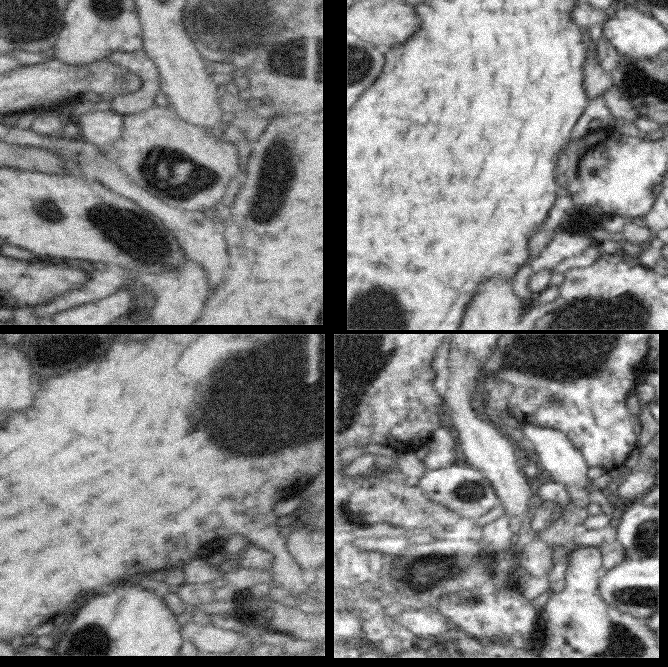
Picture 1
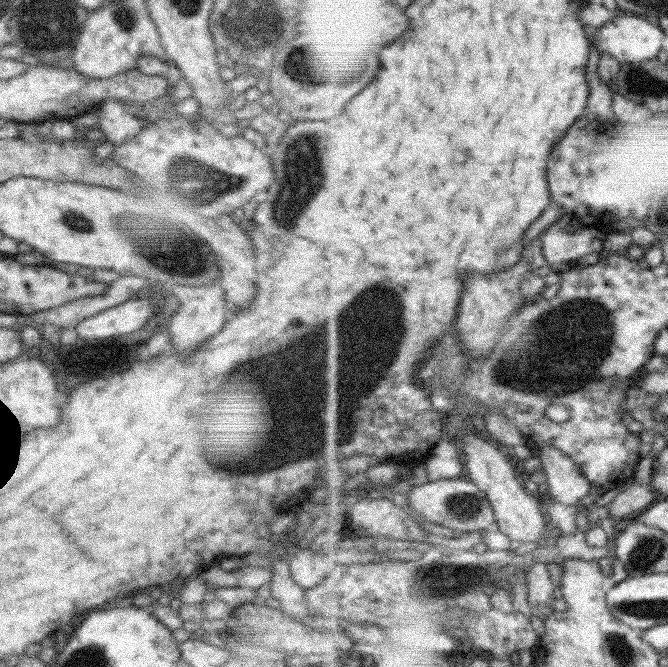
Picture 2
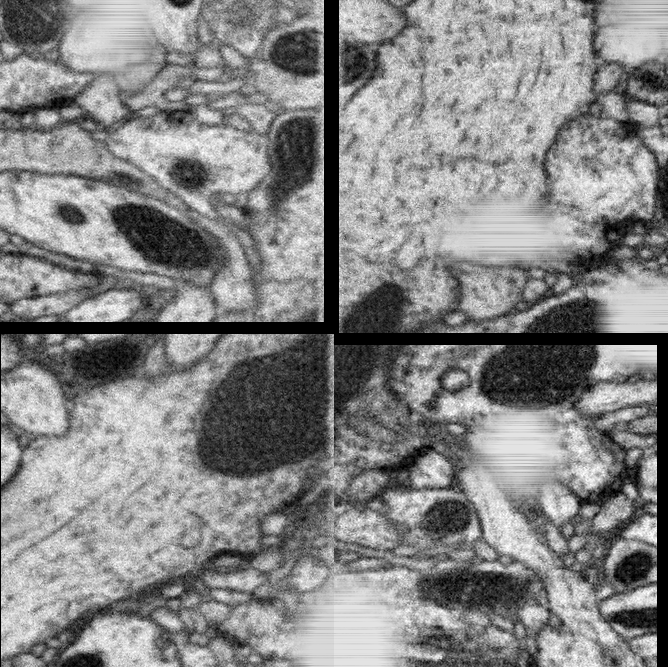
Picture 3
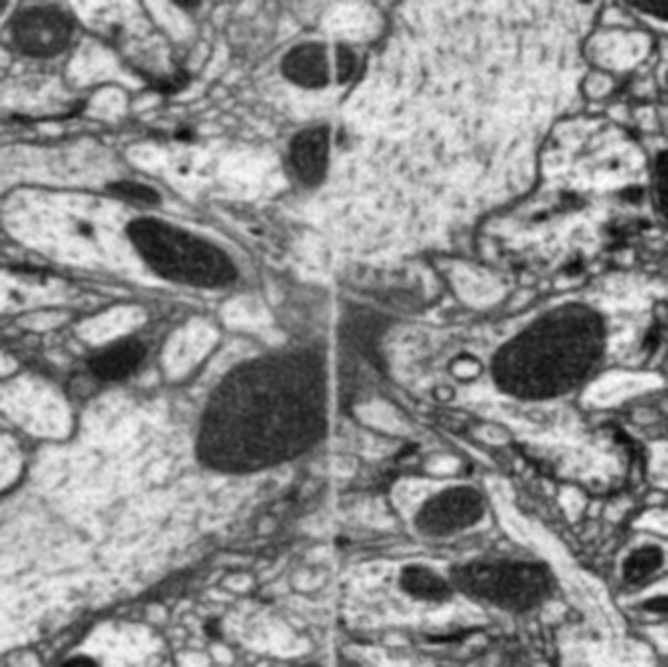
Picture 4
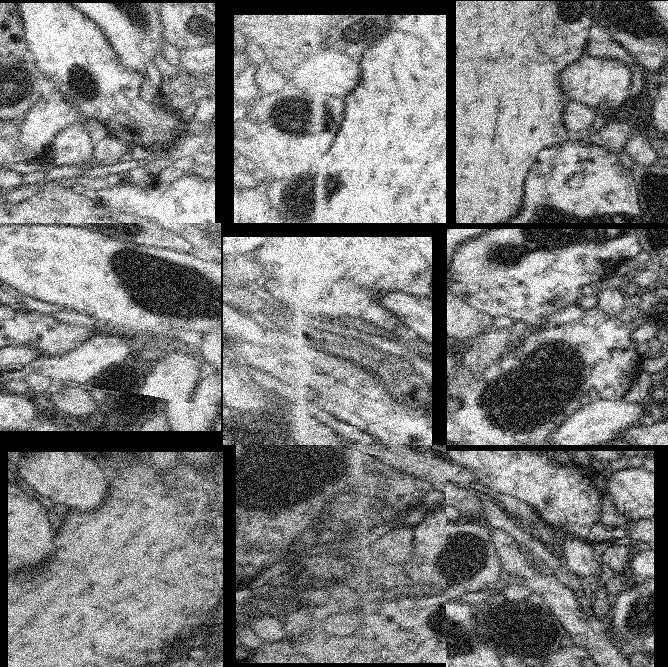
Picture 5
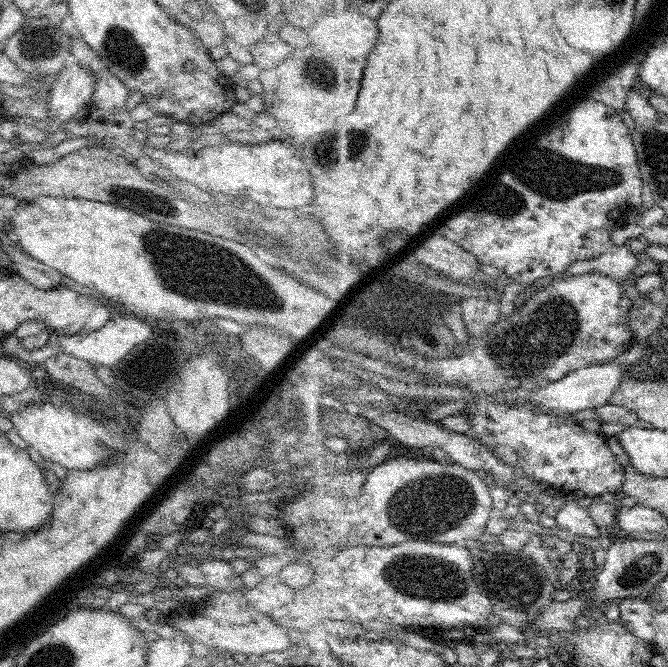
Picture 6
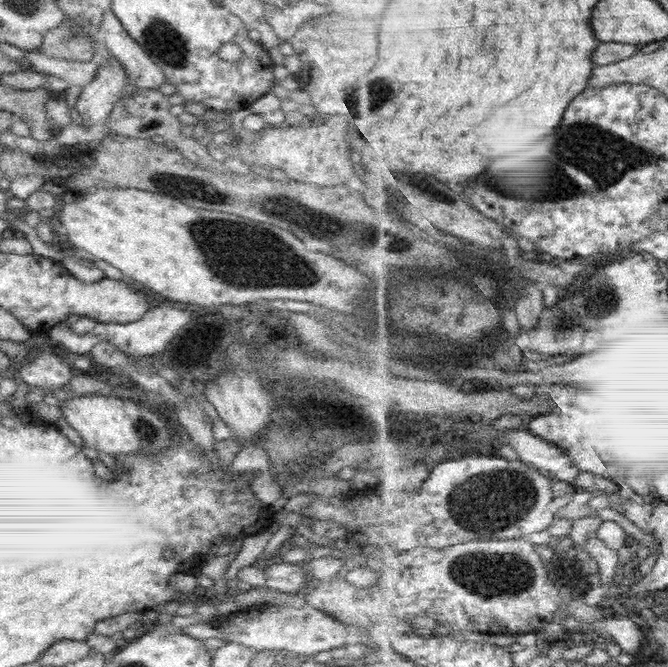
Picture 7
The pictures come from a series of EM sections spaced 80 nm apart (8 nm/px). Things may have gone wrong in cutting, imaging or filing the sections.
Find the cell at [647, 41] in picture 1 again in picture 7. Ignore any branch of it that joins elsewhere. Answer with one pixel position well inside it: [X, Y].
[631, 18]

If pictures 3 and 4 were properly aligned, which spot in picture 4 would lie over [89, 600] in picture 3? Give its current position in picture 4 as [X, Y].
[88, 600]

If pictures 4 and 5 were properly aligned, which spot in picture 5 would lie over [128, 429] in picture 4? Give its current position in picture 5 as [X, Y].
[151, 488]

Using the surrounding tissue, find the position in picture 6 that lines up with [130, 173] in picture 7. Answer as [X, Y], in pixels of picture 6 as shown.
[87, 186]

